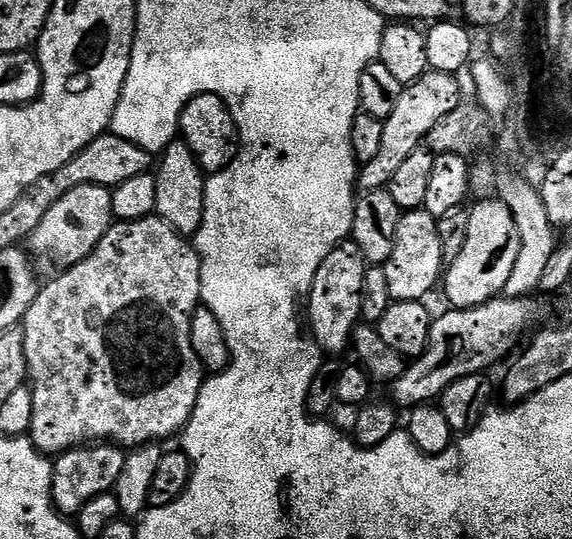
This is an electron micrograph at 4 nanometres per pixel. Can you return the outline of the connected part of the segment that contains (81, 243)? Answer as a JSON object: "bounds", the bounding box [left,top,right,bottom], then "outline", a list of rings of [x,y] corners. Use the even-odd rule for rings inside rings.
{"bounds":[28,185,114,270],"outline":[[[85,185],[72,187],[56,207],[44,215],[39,229],[32,231],[28,238],[28,253],[31,258],[43,261],[46,265],[58,265],[59,270],[69,269],[80,263],[104,239],[110,230],[114,212],[112,211],[112,192],[102,185]]]}

